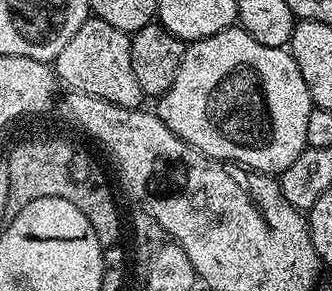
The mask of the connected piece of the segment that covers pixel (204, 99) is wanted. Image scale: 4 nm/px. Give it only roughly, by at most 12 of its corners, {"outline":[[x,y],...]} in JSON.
{"outline":[[191,42],[156,116],[205,157],[279,175],[314,108],[287,48]]}

